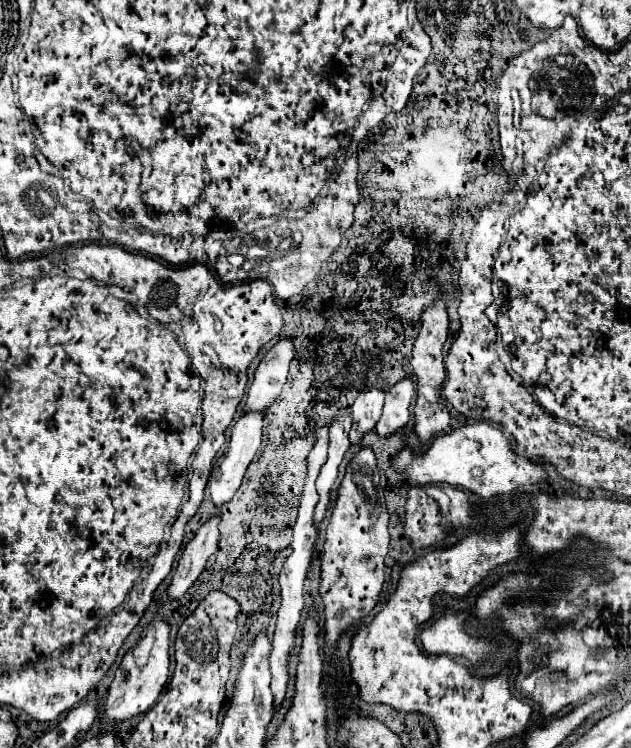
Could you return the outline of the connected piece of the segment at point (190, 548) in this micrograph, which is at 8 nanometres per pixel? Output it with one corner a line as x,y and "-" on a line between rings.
220,514
206,520
200,526
200,530
194,534
194,538
184,546
184,550
180,554
180,560
178,560
174,580
168,588
168,594
170,594
172,600
178,600
186,594
186,590
202,574
210,554
214,554
218,550
218,540
220,540
218,524
220,524

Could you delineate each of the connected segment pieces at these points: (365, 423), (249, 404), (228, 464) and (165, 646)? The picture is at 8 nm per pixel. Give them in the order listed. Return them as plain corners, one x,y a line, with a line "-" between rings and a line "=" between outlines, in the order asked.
366,388
356,396
356,400
352,402
352,420
360,436
376,428
376,420
380,418
382,406
384,406
384,392
378,388
=
290,336
280,338
260,360
260,364
254,372
252,384
248,388
248,394
246,394
244,410
266,408
278,398
282,386
286,384
288,366
292,362
292,358
294,358
292,338
=
260,410
260,412
244,412
232,432
230,432
230,442
226,446
226,450
222,452
222,456
216,460
214,468
212,468
212,474
210,474
210,480
208,480
208,490
210,490
210,496
216,504
216,508
222,508
236,492
236,488
240,488
240,482
246,474
246,468
248,464
252,462
252,458
256,456
258,448
260,448
260,440
262,440
262,426
264,426
264,416
266,412
=
152,620
148,626
144,626
142,638
146,638
148,634
154,636
154,644
152,650
148,654
146,664
138,664
134,658
134,652
126,652
126,656
122,658
122,664
116,670
114,682
108,688
106,700
104,700
104,712
102,718
112,718
114,722
124,722
130,718
136,718
138,714
148,712
156,700
160,698
168,678
170,678
170,624
166,620

